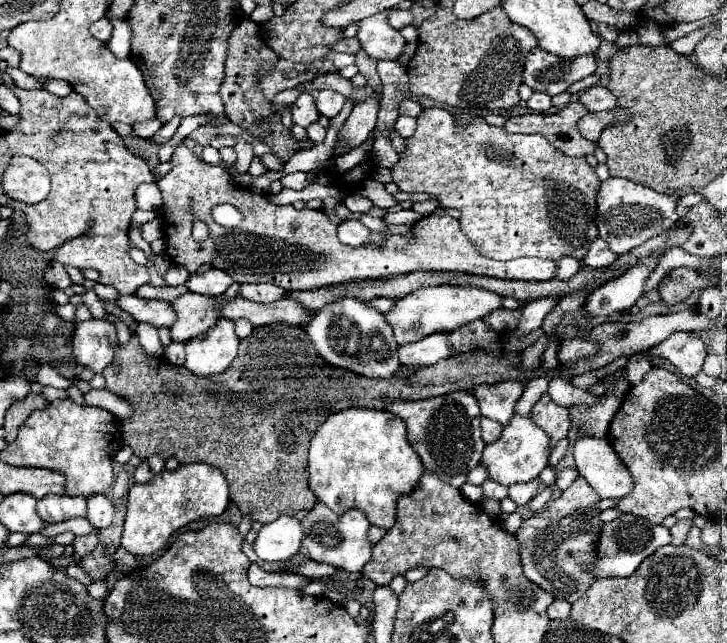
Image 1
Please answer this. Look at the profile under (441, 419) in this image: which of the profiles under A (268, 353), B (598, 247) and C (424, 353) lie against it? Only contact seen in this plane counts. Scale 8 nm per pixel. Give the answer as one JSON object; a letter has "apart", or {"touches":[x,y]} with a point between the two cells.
{"A":{"touches":[427,398]},"B":"apart","C":"apart"}

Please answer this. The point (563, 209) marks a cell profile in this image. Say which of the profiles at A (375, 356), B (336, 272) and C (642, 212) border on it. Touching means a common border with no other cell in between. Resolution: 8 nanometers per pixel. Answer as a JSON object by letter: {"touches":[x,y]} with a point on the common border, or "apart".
{"A":"apart","B":{"touches":[499,259]},"C":{"touches":[596,210]}}

